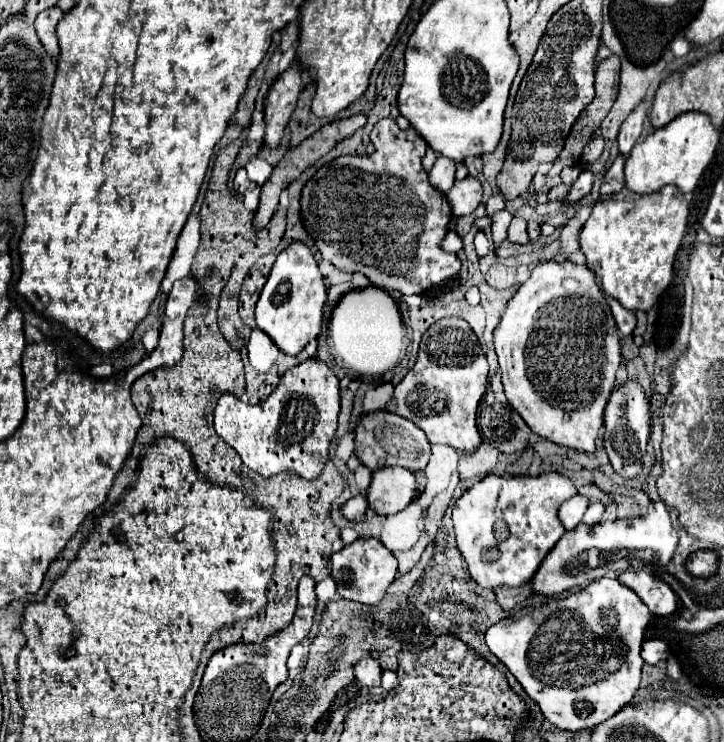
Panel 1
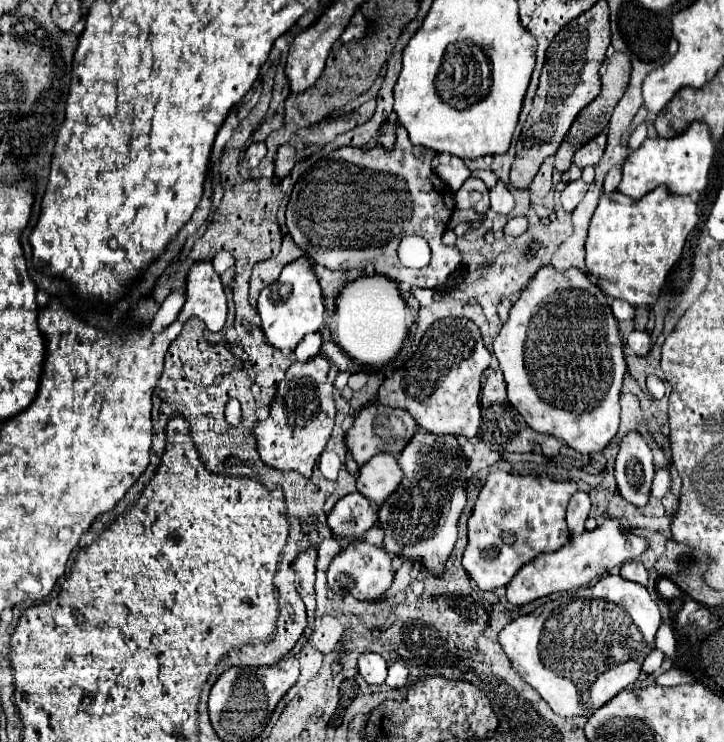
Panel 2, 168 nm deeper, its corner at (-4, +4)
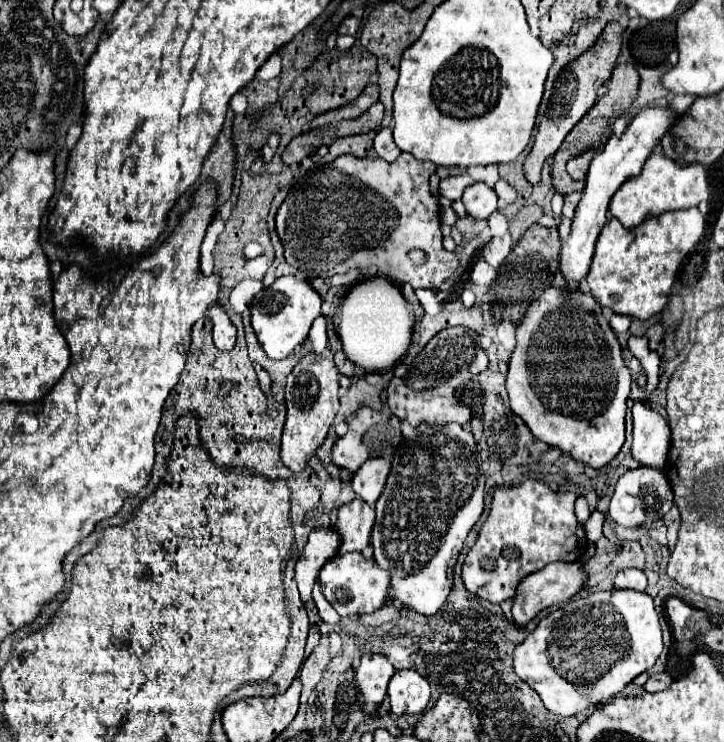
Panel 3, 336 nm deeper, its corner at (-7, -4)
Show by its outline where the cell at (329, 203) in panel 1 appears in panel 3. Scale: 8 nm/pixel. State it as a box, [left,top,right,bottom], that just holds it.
[275,153,459,289]

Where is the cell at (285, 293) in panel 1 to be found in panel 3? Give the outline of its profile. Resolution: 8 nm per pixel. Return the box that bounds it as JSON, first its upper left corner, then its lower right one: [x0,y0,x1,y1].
[249,275,321,359]

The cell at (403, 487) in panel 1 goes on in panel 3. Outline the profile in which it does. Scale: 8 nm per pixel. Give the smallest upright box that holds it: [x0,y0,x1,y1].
[351,457,391,505]

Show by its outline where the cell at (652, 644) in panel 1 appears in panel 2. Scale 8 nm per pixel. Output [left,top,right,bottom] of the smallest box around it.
[642,647,664,673]

